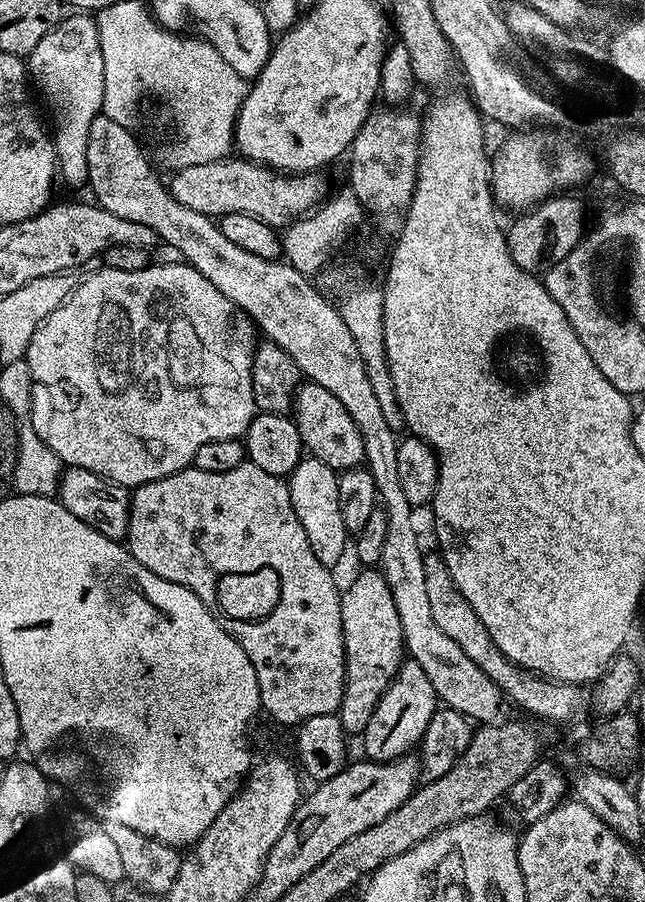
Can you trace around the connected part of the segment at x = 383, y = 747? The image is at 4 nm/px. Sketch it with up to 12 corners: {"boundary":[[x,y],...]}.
{"boundary":[[405,659],[364,727],[363,755],[411,753],[437,707],[426,670]]}

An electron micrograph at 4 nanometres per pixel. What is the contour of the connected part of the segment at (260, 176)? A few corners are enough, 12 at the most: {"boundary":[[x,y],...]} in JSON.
{"boundary":[[227,158],[177,171],[170,191],[213,218],[284,226],[324,203],[319,171]]}

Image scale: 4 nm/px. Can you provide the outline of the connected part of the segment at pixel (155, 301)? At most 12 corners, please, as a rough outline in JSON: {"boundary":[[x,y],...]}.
{"boundary":[[187,262],[34,330],[31,424],[139,486],[245,435],[258,329]]}

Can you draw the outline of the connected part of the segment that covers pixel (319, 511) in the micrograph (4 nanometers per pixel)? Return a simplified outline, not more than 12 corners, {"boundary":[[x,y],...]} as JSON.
{"boundary":[[301,460],[286,480],[314,558],[330,570],[350,533],[337,469]]}

